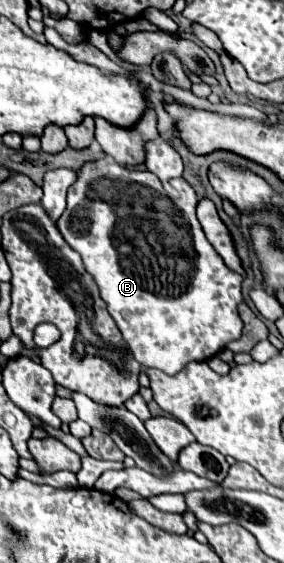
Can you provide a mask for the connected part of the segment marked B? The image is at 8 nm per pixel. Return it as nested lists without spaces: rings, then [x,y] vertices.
[[[105,160],[85,162],[67,194],[67,208],[57,222],[65,242],[81,254],[85,270],[93,276],[119,326],[135,360],[143,368],[157,368],[165,374],[181,372],[189,362],[205,362],[219,354],[229,342],[241,338],[243,320],[237,306],[243,302],[243,276],[231,272],[223,258],[205,238],[197,220],[197,194],[185,178],[171,178],[171,190],[149,170],[107,164]]]

